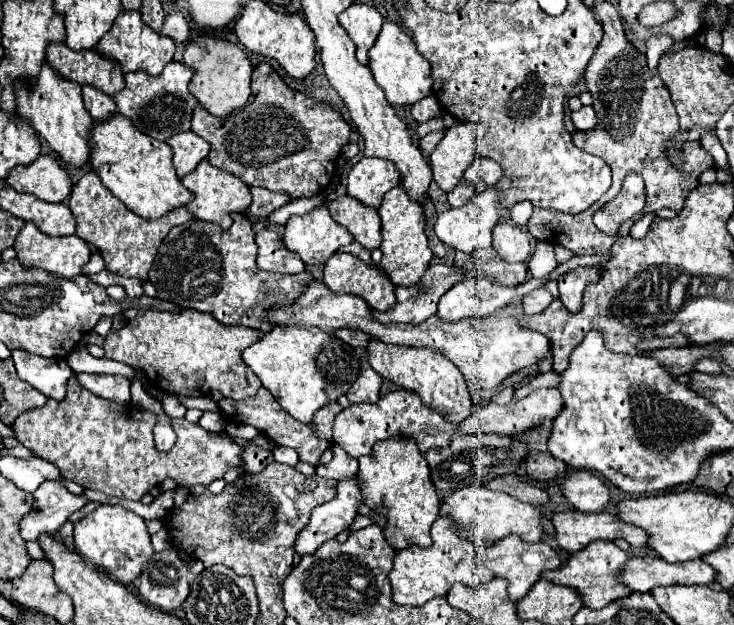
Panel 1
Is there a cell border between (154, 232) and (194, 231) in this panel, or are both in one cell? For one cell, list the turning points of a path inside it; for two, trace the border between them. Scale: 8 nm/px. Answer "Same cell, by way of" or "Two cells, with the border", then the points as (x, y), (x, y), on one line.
Two cells, with the border (149, 280), (150, 269), (164, 237), (168, 235), (172, 227), (187, 224), (188, 221), (195, 218)

